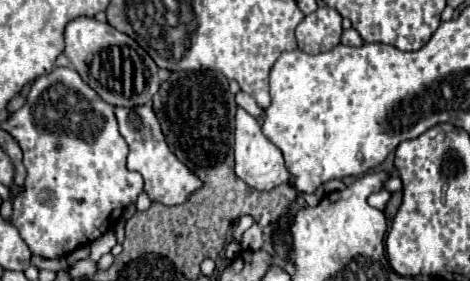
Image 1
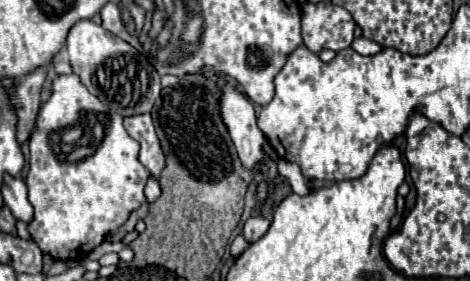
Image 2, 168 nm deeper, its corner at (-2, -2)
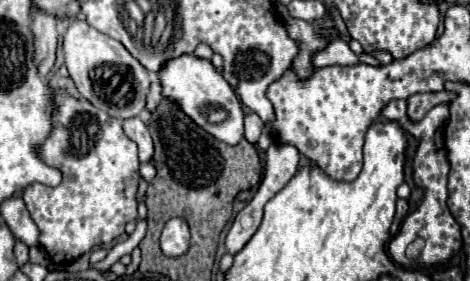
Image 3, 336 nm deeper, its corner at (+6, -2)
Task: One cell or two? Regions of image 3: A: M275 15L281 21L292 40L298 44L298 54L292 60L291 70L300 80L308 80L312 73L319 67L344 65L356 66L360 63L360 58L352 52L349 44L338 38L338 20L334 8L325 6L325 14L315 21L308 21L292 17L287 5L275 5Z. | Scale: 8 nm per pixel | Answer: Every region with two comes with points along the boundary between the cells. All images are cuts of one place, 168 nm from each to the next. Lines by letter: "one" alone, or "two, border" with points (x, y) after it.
A: two, border (337, 38), (312, 59), (318, 67)

